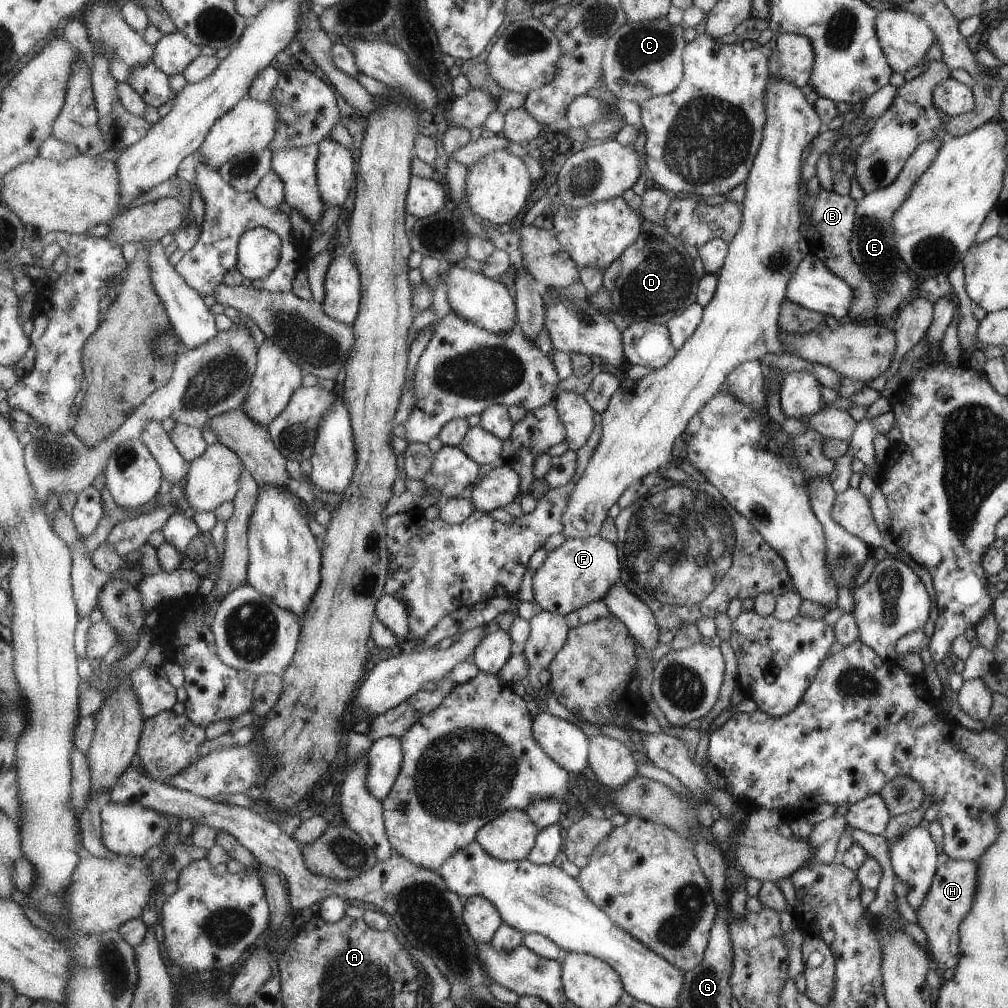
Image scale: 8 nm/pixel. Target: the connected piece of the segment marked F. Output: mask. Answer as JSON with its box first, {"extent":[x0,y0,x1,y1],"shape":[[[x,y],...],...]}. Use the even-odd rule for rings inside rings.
{"extent":[533,535,623,615],"shape":[[[599,535],[568,538],[557,550],[548,553],[533,579],[533,598],[542,610],[566,615],[582,606],[603,599],[623,574],[616,544]]]}

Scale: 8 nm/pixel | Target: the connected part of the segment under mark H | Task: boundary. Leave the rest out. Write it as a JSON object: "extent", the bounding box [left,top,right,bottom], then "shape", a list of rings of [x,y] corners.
{"extent":[915,859,979,975],"shape":[[[947,859],[936,870],[932,878],[931,888],[919,909],[915,909],[916,924],[926,936],[926,948],[932,954],[936,972],[940,975],[947,968],[958,964],[960,958],[960,922],[971,909],[977,890],[979,866],[977,861],[956,861]]]}

